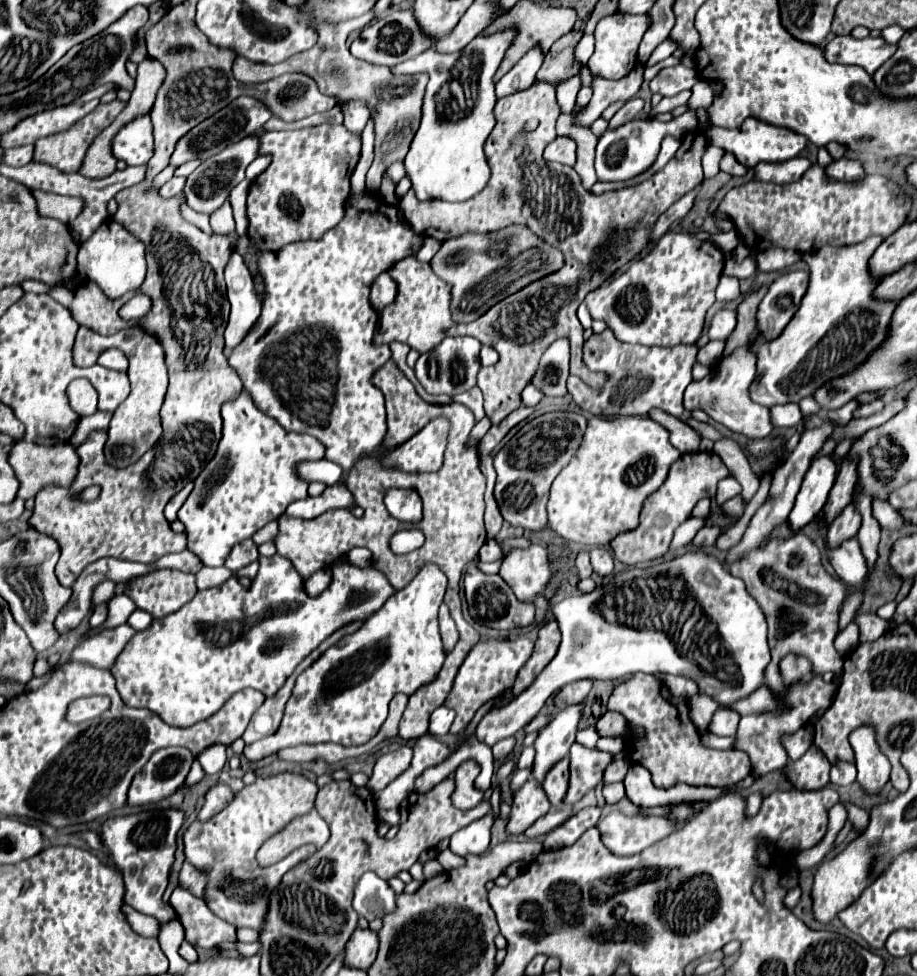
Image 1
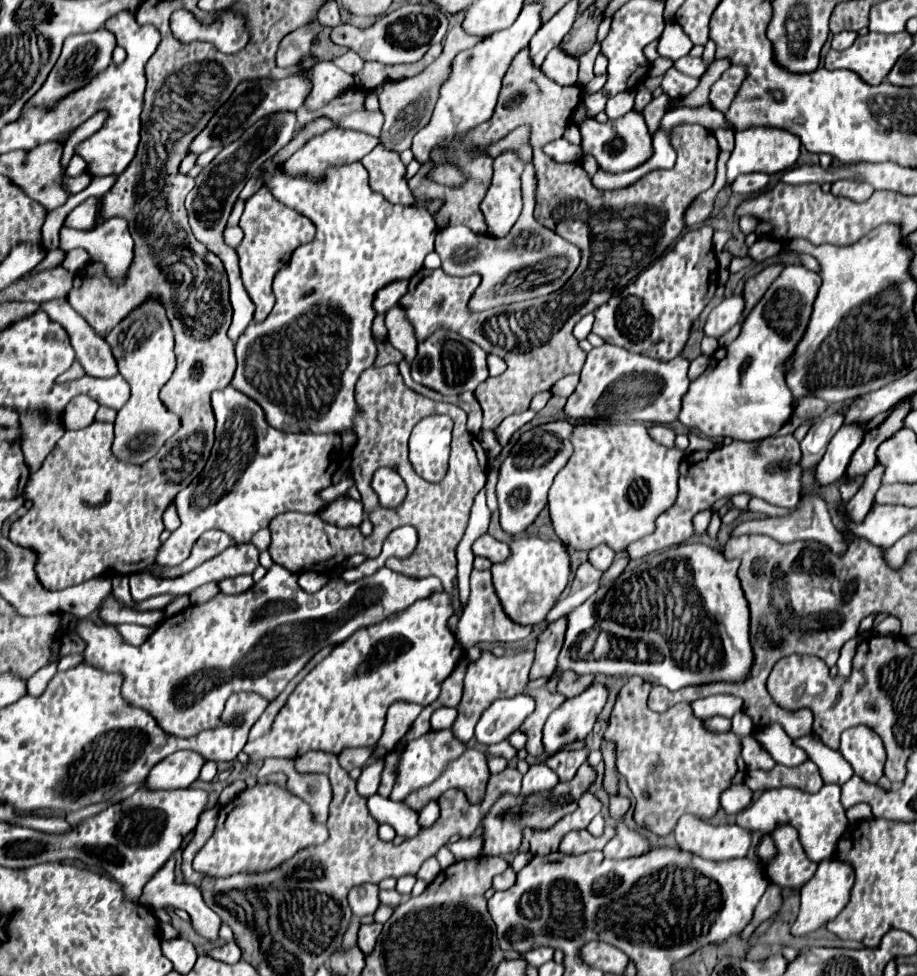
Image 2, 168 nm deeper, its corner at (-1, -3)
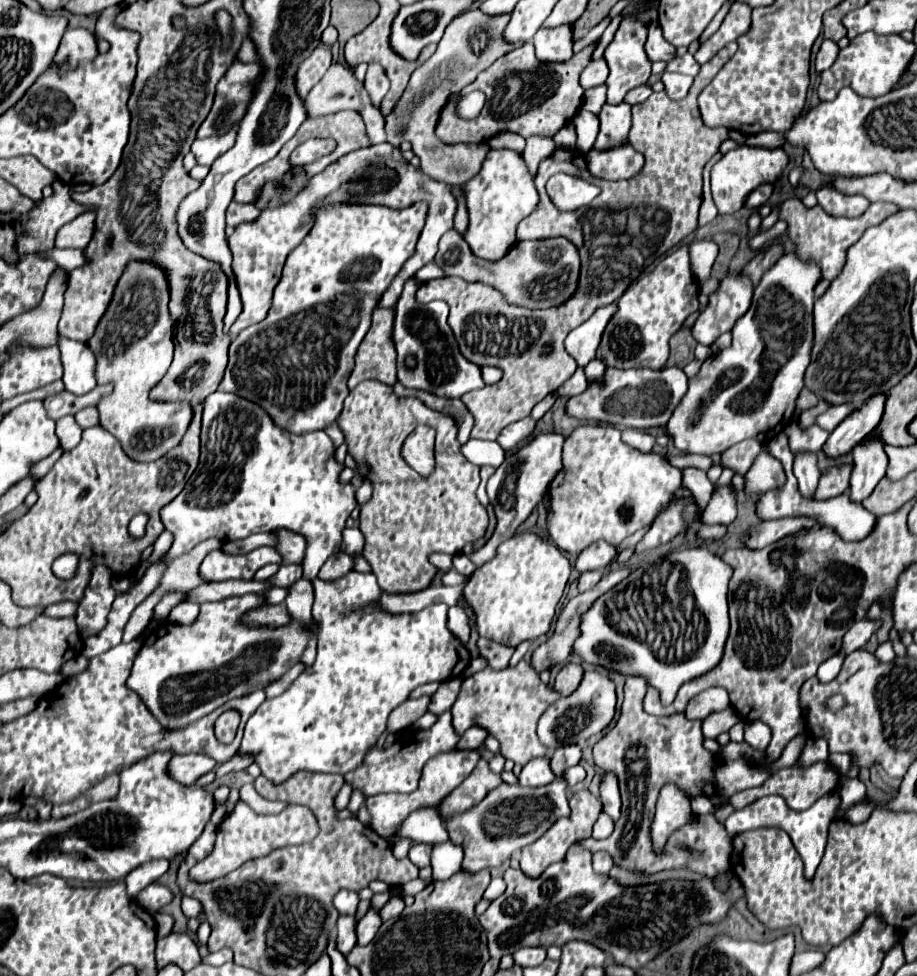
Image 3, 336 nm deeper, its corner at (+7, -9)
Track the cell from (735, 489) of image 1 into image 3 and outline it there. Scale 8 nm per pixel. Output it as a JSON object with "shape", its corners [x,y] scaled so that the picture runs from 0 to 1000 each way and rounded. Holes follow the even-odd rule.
{"shape":[[[750,478],[744,482],[744,496],[755,504],[761,517],[761,528],[757,535],[763,535],[768,524],[778,505],[779,498],[767,482]]]}

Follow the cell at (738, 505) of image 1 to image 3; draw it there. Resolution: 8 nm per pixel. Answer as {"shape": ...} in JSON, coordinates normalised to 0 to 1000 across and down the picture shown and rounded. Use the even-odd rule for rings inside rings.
{"shape":[[[833,456],[831,462],[827,464],[827,468],[822,470],[820,478],[814,485],[814,505],[827,507],[827,505],[855,497],[855,493],[857,493],[857,487],[855,487],[853,474],[848,470],[844,470],[838,464],[838,458]]]}

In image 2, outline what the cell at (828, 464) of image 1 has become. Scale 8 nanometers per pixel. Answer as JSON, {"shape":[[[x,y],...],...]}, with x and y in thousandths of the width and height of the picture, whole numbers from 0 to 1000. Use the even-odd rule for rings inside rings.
{"shape":[[[920,435],[907,448],[901,466],[896,468],[896,472],[890,478],[888,493],[892,499],[903,499],[920,487],[929,464],[940,454],[940,448],[942,448],[942,440],[938,435]]]}

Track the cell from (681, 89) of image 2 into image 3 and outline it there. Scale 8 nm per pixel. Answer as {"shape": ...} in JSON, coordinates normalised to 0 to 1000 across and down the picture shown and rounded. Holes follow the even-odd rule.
{"shape":[[[724,73],[724,75],[722,75],[722,83],[724,83],[726,95],[728,95],[731,101],[746,101],[757,81],[755,81],[752,77],[728,75],[728,73]]]}

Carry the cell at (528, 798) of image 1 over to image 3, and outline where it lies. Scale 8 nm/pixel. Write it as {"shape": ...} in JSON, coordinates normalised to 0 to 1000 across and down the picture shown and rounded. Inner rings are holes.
{"shape":[[[587,776],[587,778],[580,778],[578,782],[574,782],[569,786],[565,802],[574,804],[574,806],[591,806],[591,804],[602,802],[604,798],[606,798],[606,794],[602,794],[600,778],[598,776]]]}

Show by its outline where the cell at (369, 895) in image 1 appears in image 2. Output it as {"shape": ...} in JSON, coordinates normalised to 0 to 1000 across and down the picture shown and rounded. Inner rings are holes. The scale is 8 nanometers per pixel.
{"shape":[[[397,905],[386,909],[379,915],[379,925],[382,931],[388,940],[397,940],[397,938],[408,938],[410,931],[414,929],[414,921],[412,921],[414,909],[410,905]]]}

